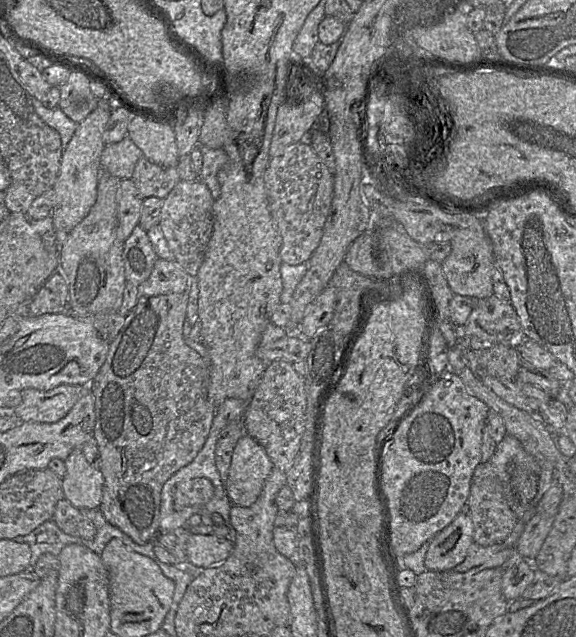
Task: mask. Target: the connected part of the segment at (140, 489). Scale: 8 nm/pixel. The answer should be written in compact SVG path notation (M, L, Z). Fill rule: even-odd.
M169 293L156 296L141 295L136 306L126 315L125 323L109 344L106 360L93 381L88 385L89 393L94 398L95 427L93 438L100 453L99 470L104 478L103 497L99 509L111 525L120 529L137 544L147 544L154 541L160 533L161 492L164 484L180 468L189 464L203 447L209 434L217 406L208 400L208 385L210 377L209 358L205 359L196 350L189 347L184 338L183 326L187 313L187 293Z

